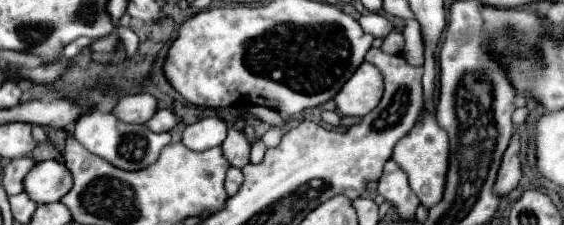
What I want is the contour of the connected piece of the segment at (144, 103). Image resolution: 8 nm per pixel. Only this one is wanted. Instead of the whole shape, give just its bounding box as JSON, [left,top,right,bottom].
[113,93,157,123]

